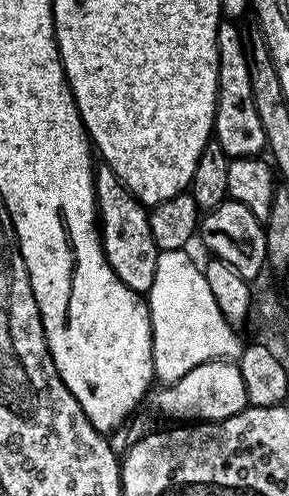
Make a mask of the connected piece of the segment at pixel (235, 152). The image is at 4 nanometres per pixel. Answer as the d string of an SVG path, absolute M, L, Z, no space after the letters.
M222 22L217 27L217 109L213 119L213 136L234 160L261 156L266 151L263 125L259 122L255 98L251 95L251 70L243 54L241 30L233 22Z

